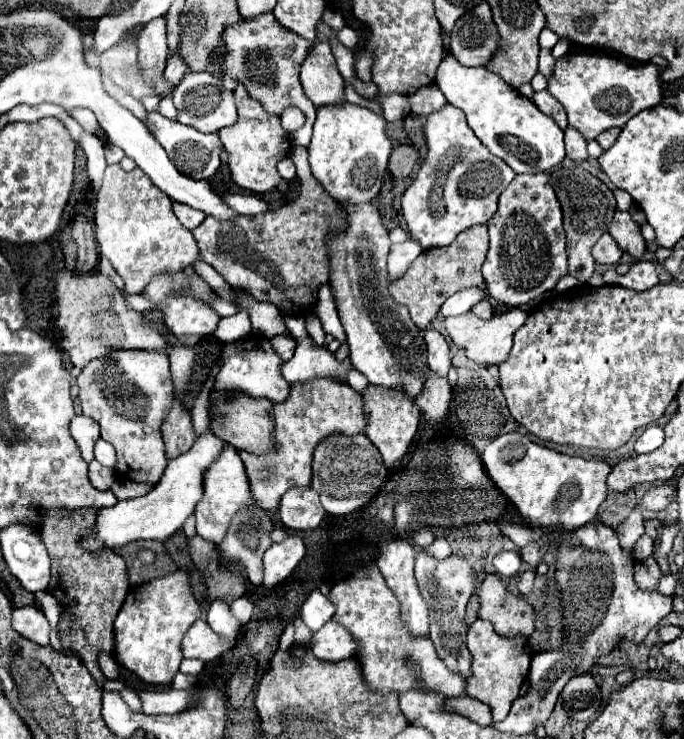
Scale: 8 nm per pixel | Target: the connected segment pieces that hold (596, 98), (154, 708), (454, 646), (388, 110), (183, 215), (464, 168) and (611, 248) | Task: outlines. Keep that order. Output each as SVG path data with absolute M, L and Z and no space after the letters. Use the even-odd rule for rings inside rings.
M566 54L556 60L546 90L564 106L568 124L580 130L586 140L592 140L608 128L624 126L632 116L662 100L660 66L652 62L630 66L606 54Z
M144 690L138 694L142 700L144 714L176 714L190 706L188 690Z
M418 550L414 572L418 590L422 590L422 598L426 598L426 604L430 606L430 640L434 642L436 652L444 660L444 664L466 678L470 674L470 652L466 648L464 610L476 584L472 566L460 554L450 554L448 558L438 560L430 556L426 550Z
M376 94L370 100L380 100L380 106L384 110L384 118L388 122L396 122L402 120L410 114L410 102L406 94Z
M172 202L172 210L178 216L178 220L182 222L182 226L186 226L188 230L194 230L206 218L204 212L198 212L198 210L182 204L182 202Z
M452 104L428 116L424 126L428 156L418 170L416 180L402 196L402 212L408 232L424 250L446 246L454 238L476 224L486 224L498 204L498 196L514 180L516 172L476 138L466 124L466 116ZM440 186L440 194L438 194Z
M602 234L602 238L592 248L592 256L598 264L616 264L622 256L622 250L618 248L610 234Z

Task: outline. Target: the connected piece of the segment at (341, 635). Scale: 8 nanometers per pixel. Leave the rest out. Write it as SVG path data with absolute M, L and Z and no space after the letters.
M330 620L326 626L322 626L318 632L314 632L310 650L328 662L338 662L344 658L352 658L358 650L358 644L350 636L348 630L344 630L338 622Z

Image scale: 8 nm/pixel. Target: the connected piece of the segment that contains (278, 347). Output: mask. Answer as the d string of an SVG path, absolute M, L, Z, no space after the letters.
M284 334L274 336L274 338L270 340L270 344L272 344L272 348L274 348L282 358L290 358L290 356L294 354L294 340L288 338L288 336L284 336Z

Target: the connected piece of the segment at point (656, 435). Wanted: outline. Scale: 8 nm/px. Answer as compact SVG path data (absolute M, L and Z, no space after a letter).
M652 424L652 426L648 426L648 428L640 434L640 438L636 440L634 452L636 452L636 454L648 454L648 452L660 448L662 442L664 442L664 430L662 430L660 426Z

